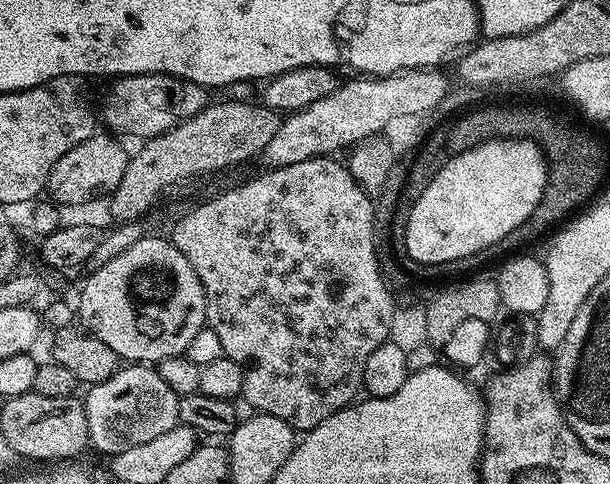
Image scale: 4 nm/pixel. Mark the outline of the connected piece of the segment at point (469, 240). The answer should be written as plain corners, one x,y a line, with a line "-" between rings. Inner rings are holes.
490,138
443,164
431,184
427,184
427,188
423,188
423,192
408,207
406,252
425,266
441,268
462,258
484,255
484,250
492,251
497,243
506,241
510,234
516,234
545,195
547,163
542,147
535,143
528,138

